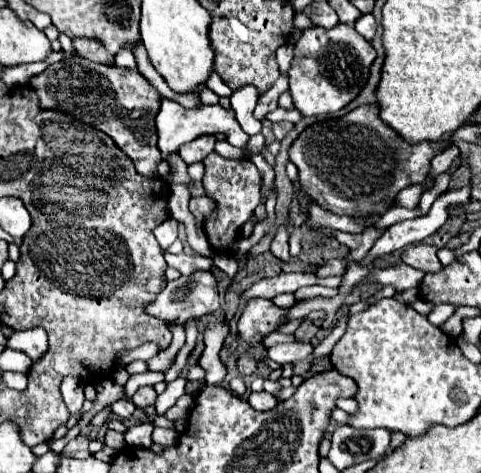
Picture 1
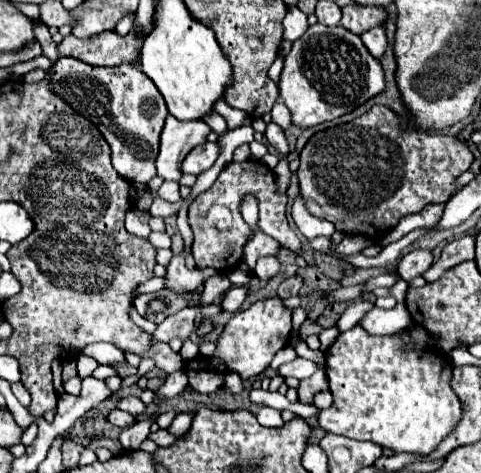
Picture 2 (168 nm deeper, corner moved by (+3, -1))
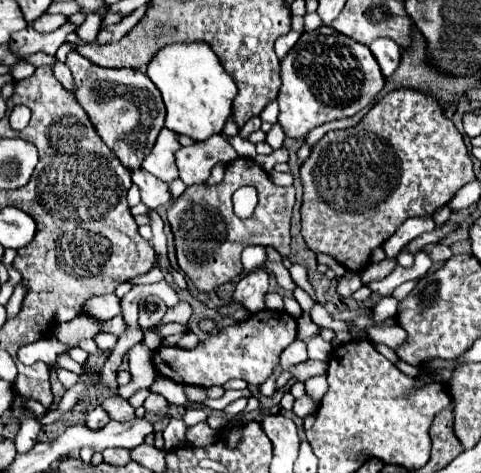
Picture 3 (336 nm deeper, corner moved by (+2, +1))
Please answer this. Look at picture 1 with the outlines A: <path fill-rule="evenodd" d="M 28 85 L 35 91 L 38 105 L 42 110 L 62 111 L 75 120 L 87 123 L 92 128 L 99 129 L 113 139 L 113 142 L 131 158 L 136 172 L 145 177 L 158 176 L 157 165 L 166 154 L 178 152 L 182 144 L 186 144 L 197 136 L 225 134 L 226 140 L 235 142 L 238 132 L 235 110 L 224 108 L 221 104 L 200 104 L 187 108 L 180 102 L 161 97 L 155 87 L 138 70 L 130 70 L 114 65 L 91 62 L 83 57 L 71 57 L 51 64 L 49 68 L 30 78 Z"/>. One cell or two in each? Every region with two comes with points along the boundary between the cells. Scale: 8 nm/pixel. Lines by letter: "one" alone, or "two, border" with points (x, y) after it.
A: two, border (161, 97), (153, 121), (158, 150), (163, 156)

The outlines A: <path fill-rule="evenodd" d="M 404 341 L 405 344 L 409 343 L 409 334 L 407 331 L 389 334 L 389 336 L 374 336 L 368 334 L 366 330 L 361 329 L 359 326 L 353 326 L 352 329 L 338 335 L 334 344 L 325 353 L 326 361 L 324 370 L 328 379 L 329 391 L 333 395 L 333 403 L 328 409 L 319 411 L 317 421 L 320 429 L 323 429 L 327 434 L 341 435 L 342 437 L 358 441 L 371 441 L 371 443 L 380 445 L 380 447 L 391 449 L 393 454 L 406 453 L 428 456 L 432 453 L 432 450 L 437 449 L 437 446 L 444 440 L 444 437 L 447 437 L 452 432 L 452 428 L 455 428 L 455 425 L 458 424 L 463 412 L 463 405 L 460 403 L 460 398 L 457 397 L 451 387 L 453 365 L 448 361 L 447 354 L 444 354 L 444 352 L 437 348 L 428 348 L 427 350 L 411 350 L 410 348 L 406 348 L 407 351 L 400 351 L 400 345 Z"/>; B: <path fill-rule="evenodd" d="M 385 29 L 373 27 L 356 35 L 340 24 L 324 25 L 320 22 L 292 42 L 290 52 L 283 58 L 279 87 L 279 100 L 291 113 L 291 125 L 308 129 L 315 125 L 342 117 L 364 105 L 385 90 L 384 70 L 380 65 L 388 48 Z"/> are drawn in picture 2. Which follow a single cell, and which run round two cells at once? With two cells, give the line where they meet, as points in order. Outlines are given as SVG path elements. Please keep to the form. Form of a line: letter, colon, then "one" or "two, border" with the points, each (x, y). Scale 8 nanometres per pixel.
A: one
B: two, border (360, 36), (360, 40), (365, 48), (379, 60)

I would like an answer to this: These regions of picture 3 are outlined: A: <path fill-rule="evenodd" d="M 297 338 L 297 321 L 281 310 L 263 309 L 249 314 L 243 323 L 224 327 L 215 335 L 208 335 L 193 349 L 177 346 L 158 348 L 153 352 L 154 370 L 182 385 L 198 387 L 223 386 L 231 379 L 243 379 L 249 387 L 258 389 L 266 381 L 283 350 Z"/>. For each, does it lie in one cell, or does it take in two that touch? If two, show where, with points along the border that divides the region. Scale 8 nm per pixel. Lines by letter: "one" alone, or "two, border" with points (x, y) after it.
A: one

